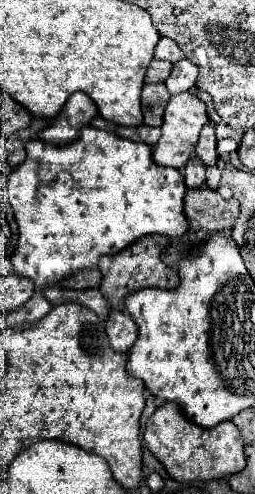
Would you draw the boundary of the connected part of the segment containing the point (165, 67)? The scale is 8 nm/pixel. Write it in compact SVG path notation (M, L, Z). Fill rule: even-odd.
M152 60L148 74L146 74L146 82L164 82L172 72L172 64L170 62L162 62L162 60Z

